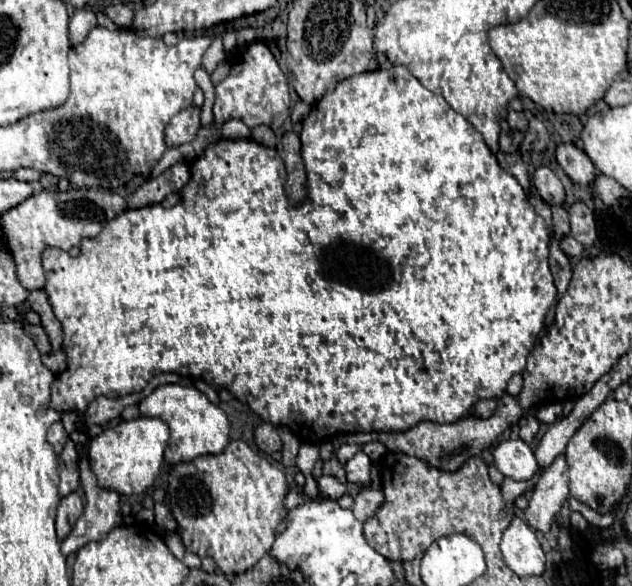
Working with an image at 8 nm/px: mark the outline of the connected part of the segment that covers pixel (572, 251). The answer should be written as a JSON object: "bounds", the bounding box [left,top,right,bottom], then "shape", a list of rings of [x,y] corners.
{"bounds":[560,237,584,257],"shape":[[[564,237],[564,239],[560,241],[560,247],[562,247],[562,251],[564,251],[568,257],[580,257],[580,255],[584,253],[584,245],[578,243],[574,237]]]}

